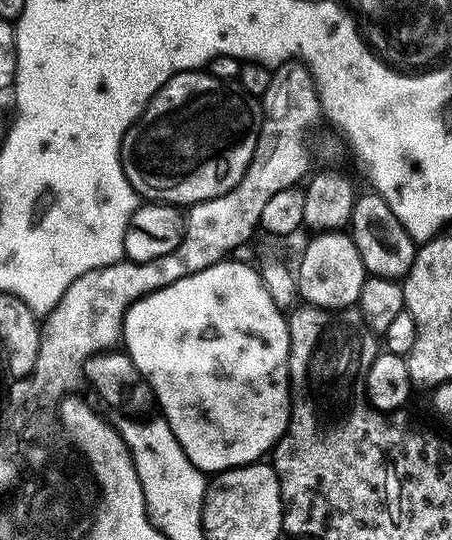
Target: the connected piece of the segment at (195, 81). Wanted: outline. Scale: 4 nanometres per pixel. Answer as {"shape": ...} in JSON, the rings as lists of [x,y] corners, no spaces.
{"shape":[[[206,70],[178,72],[148,102],[137,122],[124,134],[122,169],[139,197],[150,202],[193,206],[228,194],[228,190],[244,178],[261,129],[262,114],[255,97],[246,95],[233,83],[218,80]]]}

